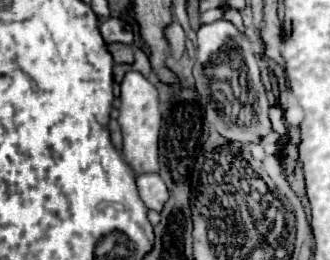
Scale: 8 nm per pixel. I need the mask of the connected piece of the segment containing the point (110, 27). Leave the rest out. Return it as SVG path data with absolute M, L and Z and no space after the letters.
M106 19L100 25L100 33L102 33L102 37L104 37L106 43L114 43L114 41L120 41L124 45L132 45L134 43L132 33L128 33L128 31L122 29L120 19Z

